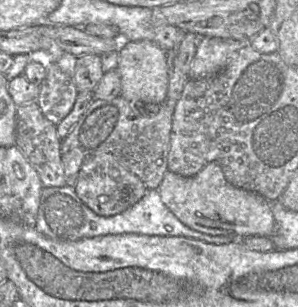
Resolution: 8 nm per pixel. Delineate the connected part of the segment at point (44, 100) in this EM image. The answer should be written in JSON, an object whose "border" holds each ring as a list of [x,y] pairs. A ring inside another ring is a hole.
{"border":[[[54,60],[46,61],[46,63],[46,76],[40,85],[37,103],[43,115],[57,126],[71,112],[79,92],[73,76],[62,71]]]}

